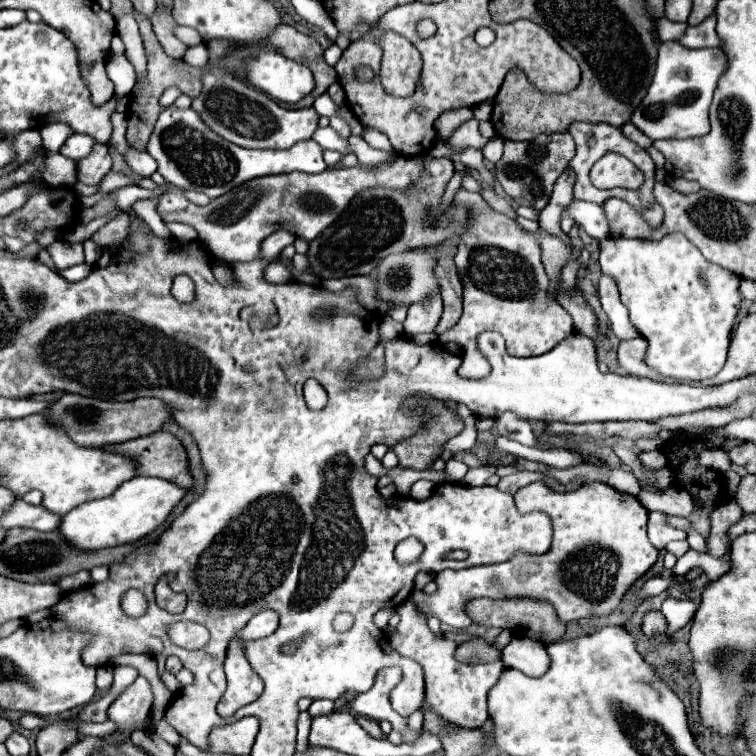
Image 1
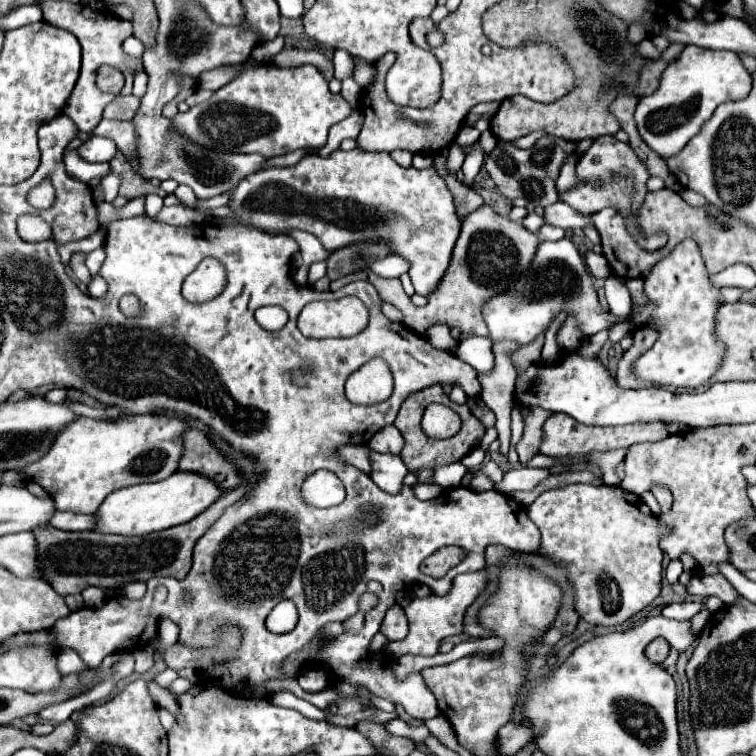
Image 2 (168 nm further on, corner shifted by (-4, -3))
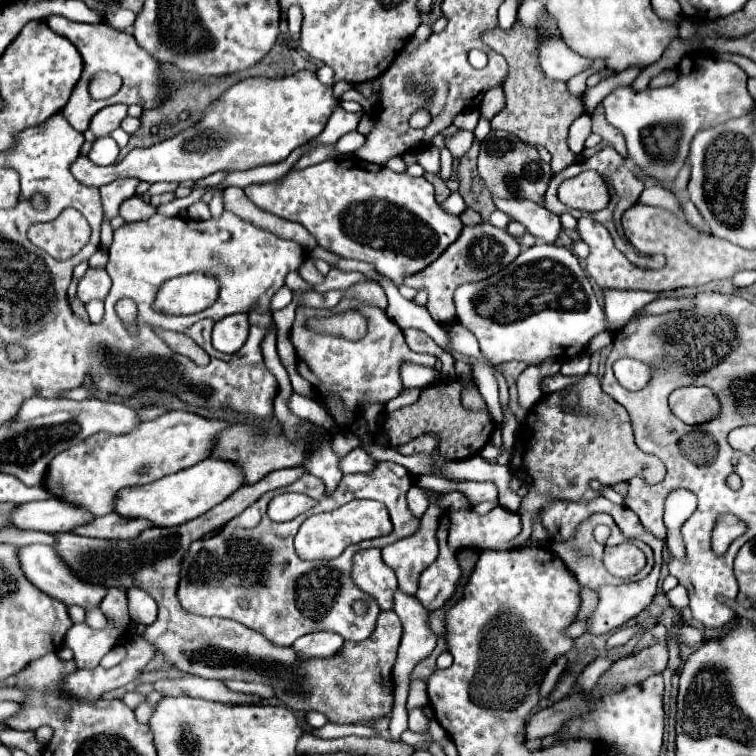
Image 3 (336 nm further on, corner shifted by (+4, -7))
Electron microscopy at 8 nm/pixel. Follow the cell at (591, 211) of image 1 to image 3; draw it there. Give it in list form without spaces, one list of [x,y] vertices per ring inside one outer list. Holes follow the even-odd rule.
[[[494,199],[494,203],[510,219],[520,221],[528,233],[544,239],[546,243],[554,243],[562,229],[560,217],[556,213],[546,211],[546,207],[540,207],[528,199]]]

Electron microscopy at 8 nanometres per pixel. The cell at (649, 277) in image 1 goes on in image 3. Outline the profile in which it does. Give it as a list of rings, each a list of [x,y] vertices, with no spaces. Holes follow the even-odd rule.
[[[616,361],[614,375],[628,391],[640,391],[652,381],[654,367],[644,361]]]

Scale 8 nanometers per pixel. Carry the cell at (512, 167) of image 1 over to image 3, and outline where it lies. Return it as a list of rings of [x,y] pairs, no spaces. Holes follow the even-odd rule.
[[[490,131],[480,143],[478,173],[492,195],[500,199],[530,199],[538,205],[544,203],[544,191],[552,179],[550,165],[540,159],[538,151],[506,131]]]

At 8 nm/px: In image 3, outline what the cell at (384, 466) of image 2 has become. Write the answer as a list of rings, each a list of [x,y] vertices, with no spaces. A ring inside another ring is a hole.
[[[362,447],[352,449],[342,461],[340,461],[340,469],[342,473],[372,473],[372,469],[378,465],[378,461],[366,453]]]

